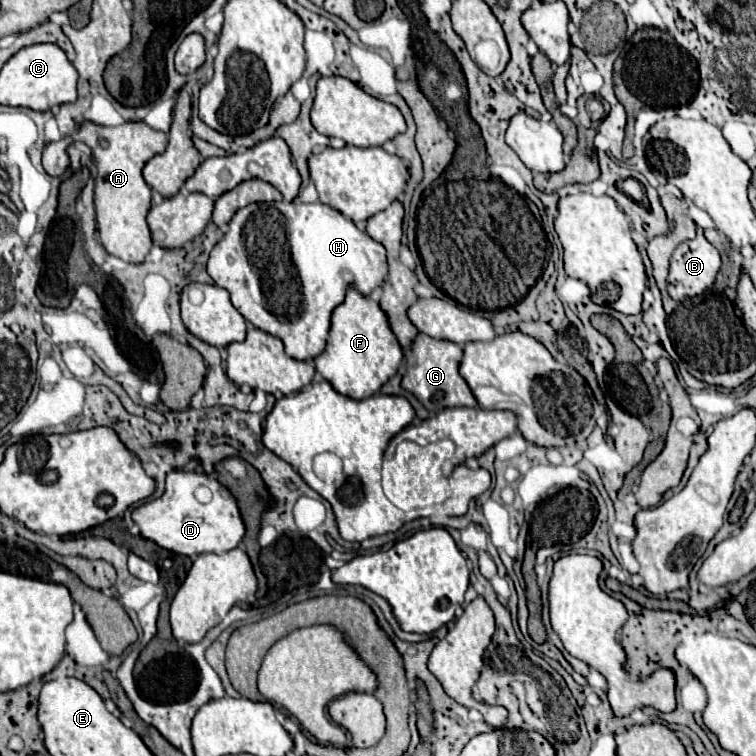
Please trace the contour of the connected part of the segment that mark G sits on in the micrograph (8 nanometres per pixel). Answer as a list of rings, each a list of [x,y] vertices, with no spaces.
[[[419,334],[407,352],[407,372],[403,376],[401,386],[409,390],[431,414],[437,414],[445,408],[455,406],[477,406],[475,396],[471,394],[467,382],[459,374],[459,362],[461,362],[463,350],[459,344],[447,342],[447,340],[435,340],[427,334]]]

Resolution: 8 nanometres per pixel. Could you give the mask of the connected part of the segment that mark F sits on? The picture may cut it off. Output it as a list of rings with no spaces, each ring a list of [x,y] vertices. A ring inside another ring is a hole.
[[[355,290],[347,292],[347,298],[341,306],[335,308],[333,318],[331,318],[331,330],[329,330],[329,340],[327,346],[323,350],[323,354],[319,354],[315,358],[315,370],[343,396],[349,396],[353,400],[363,400],[369,398],[373,394],[379,392],[379,388],[391,378],[395,376],[395,372],[399,370],[403,362],[403,350],[397,342],[397,338],[393,336],[387,316],[385,312],[381,312],[379,304],[373,298],[365,298]]]

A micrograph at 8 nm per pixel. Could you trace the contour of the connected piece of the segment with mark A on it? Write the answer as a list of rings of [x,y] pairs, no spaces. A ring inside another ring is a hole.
[[[83,122],[75,140],[85,142],[95,156],[95,210],[101,246],[107,254],[131,264],[141,264],[151,250],[147,214],[151,208],[151,188],[143,180],[143,166],[167,148],[167,134],[151,130],[145,122],[125,122],[117,128],[105,128]]]

